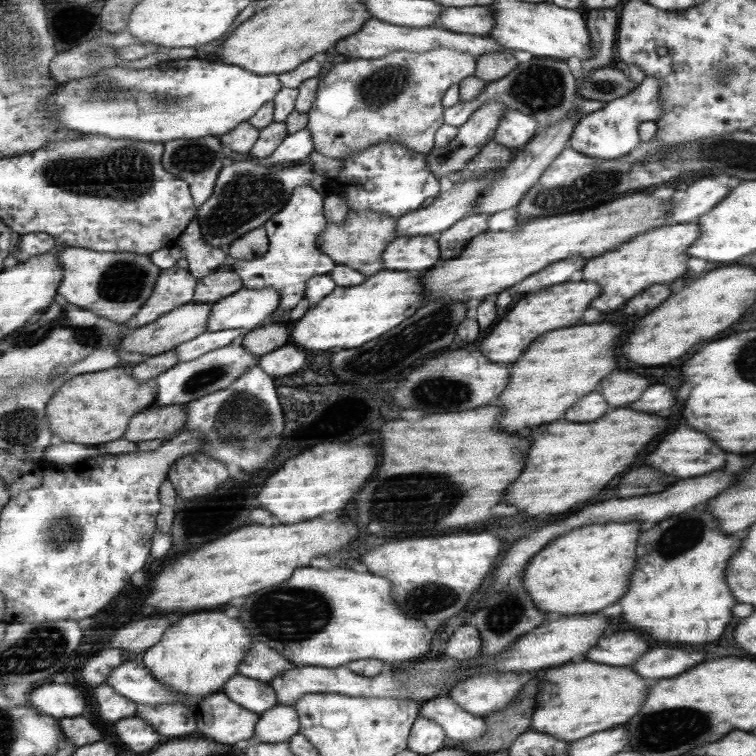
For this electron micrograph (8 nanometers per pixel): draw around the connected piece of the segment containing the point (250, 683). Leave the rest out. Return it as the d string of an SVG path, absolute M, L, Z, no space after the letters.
M236 673L222 688L236 704L261 713L279 704L279 694L269 683Z

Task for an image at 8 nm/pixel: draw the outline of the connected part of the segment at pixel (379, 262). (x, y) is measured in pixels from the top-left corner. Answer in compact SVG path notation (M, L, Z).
M349 211L342 224L327 224L327 230L319 236L319 247L323 249L336 265L345 265L349 268L359 269L364 276L379 274L384 269L383 254L399 232L399 222L397 218L386 216L382 212L351 212Z

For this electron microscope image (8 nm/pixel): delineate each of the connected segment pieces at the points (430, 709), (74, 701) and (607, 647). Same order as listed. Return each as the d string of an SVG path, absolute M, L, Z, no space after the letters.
M448 695L421 702L419 716L430 718L440 725L448 745L480 740L488 732L488 724L483 717L469 713Z
M64 682L44 684L44 686L36 688L30 694L26 704L32 704L32 708L58 719L64 717L74 718L74 716L89 712L86 697L82 690L76 688L76 686L64 684Z
M616 632L600 638L586 658L598 664L628 666L634 664L652 644L644 640L638 632Z

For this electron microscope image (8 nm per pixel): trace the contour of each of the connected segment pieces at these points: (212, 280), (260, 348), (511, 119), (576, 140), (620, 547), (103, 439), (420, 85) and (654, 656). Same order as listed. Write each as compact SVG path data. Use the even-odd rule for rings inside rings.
M222 264L213 274L199 280L195 288L195 302L198 304L214 304L226 296L236 294L243 288L242 281Z
M285 321L264 324L263 327L248 331L242 336L240 343L244 344L246 350L252 352L254 356L270 354L288 342L288 330L292 328L286 328L286 326L290 326L290 323Z
M507 109L500 118L493 138L494 142L504 144L506 148L517 151L528 144L539 132L538 121L530 115Z
M656 77L645 79L626 96L607 102L604 108L582 115L576 123L568 144L584 155L597 159L618 159L628 152L636 152L644 142L638 136L638 126L648 120L656 120L664 114L664 105L660 101L660 83Z
M592 524L564 534L540 550L526 566L524 584L532 592L532 600L544 612L556 614L594 614L616 604L628 590L628 576L634 570L638 524Z
M114 367L108 372L104 370L96 374L73 376L72 382L64 382L47 405L47 418L51 421L52 432L56 432L56 436L60 436L64 442L93 447L121 439L128 420L153 406L159 394L156 378L148 382L136 382L132 376L124 367Z
M438 47L428 52L399 50L390 55L372 60L358 59L340 62L320 80L318 95L312 108L308 110L308 130L314 139L314 151L328 158L346 159L358 151L376 143L394 141L406 145L415 153L428 153L435 146L435 134L443 126L442 106L444 92L475 76L478 71L477 57L452 47Z
M652 648L652 652L648 652L648 656L644 656L644 660L640 660L640 664L634 664L632 668L636 668L640 676L658 680L658 678L674 678L686 672L688 668L700 664L702 660L704 654L686 652L684 648Z

